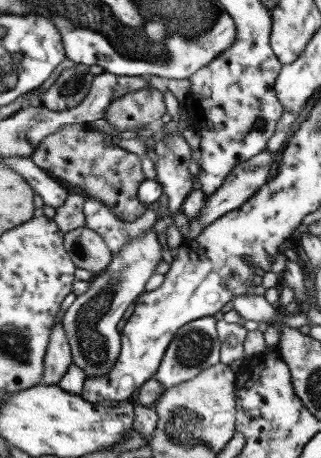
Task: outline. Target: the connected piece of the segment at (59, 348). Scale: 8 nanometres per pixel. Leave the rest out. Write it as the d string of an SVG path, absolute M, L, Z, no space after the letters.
M62 320L56 324L49 337L48 348L44 357L44 380L42 384L58 385L60 379L66 374L69 366L73 364L68 335L62 329Z

